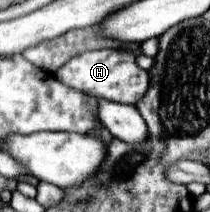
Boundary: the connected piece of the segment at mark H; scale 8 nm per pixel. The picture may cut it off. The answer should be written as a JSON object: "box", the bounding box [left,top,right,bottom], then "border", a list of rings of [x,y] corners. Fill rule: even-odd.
{"box":[54,49,150,105],"border":[[[98,49],[76,55],[74,59],[70,59],[70,63],[62,65],[54,73],[54,77],[60,83],[66,83],[66,87],[72,87],[86,95],[116,101],[116,103],[126,103],[126,105],[136,105],[150,87],[148,71],[138,67],[136,55],[132,51],[122,51],[122,49]]]}

